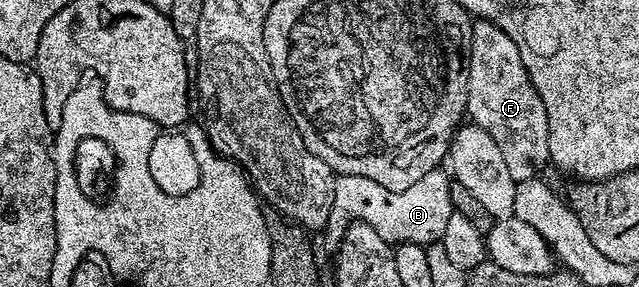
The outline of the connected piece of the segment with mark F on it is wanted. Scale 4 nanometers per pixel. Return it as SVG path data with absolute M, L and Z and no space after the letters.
M483 19L475 20L466 64L468 71L465 71L464 78L469 120L482 127L494 139L511 177L517 183L535 178L551 160L549 117L542 97L530 81L518 45L496 24Z

